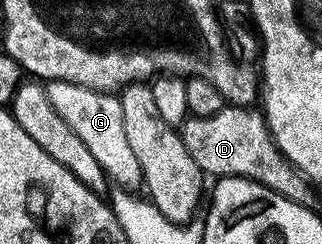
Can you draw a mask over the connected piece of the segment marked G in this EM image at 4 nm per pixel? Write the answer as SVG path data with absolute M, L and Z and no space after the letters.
M54 81L48 86L49 98L63 115L63 119L87 143L87 151L95 155L95 159L100 163L106 174L114 182L121 185L142 184L141 168L139 159L135 159L135 154L131 151L131 143L127 143L127 127L123 127L123 107L120 96L113 93L99 93L96 89L88 89L83 85L72 85L66 81Z

